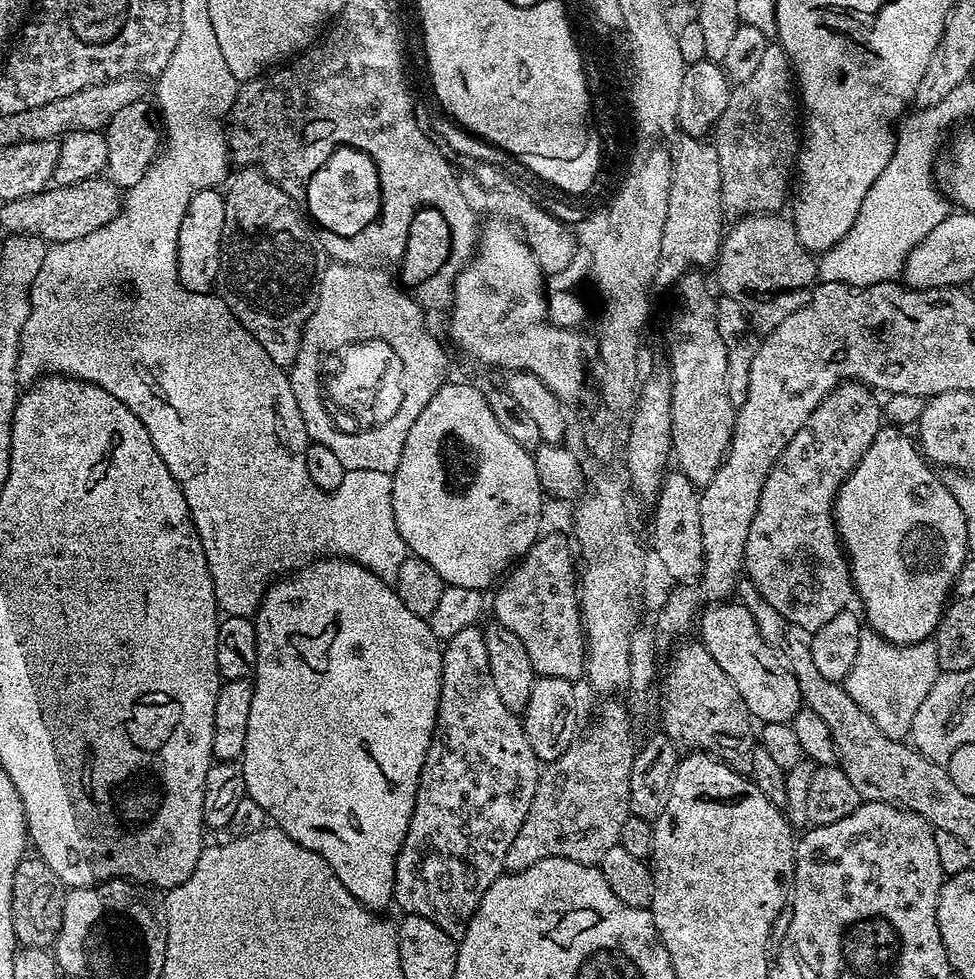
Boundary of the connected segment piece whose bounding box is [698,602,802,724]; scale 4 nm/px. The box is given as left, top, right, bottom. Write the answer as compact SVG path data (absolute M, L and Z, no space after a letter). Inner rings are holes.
M716 602L713 608L699 613L698 628L706 651L726 670L726 678L734 682L742 702L746 702L748 712L757 721L764 724L782 724L791 721L800 711L802 701L798 682L788 670L788 665L777 656L767 642L760 636L754 618L744 604L733 602Z

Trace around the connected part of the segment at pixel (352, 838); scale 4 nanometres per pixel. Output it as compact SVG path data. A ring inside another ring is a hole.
M320 558L277 579L265 592L254 623L256 666L252 680L254 698L250 706L250 730L246 730L246 746L242 757L244 791L254 802L258 802L258 806L262 806L265 817L275 827L319 854L332 867L342 886L350 890L350 894L354 894L370 909L384 910L380 908L391 905L394 900L392 891L396 859L414 814L420 771L436 729L444 657L441 641L436 639L425 617L416 616L406 610L406 606L402 606L402 598L398 598L395 587L389 581L380 580L370 569L343 558Z

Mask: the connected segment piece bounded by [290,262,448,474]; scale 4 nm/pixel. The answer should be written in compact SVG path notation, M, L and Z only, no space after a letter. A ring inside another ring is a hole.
M332 262L332 265L326 268L319 273L316 303L312 305L312 313L304 322L298 354L290 369L294 398L302 414L304 431L309 441L326 446L331 453L335 453L335 457L349 473L355 474L358 470L378 470L391 474L395 472L402 458L402 448L406 442L406 433L398 431L414 426L426 402L430 402L432 395L446 383L444 371L448 368L448 356L444 353L443 346L428 333L428 328L424 325L425 313L420 305L403 287L395 283L392 285L382 273L375 272L372 269L375 267L372 266ZM352 338L370 340L370 348L398 350L400 356L406 360L406 366L416 368L418 390L405 405L402 418L393 423L392 431L385 432L381 440L374 434L361 438L345 437L334 432L332 424L325 419L316 399L316 368L322 354L332 350L336 344L342 344L344 340Z

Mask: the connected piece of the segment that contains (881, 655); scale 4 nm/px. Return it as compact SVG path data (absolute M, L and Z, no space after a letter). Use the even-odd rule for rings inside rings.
M868 630L860 637L854 666L850 666L850 674L843 680L842 687L885 734L904 738L912 729L918 706L926 694L930 694L939 675L938 654L931 639L919 640L917 644L892 644Z

